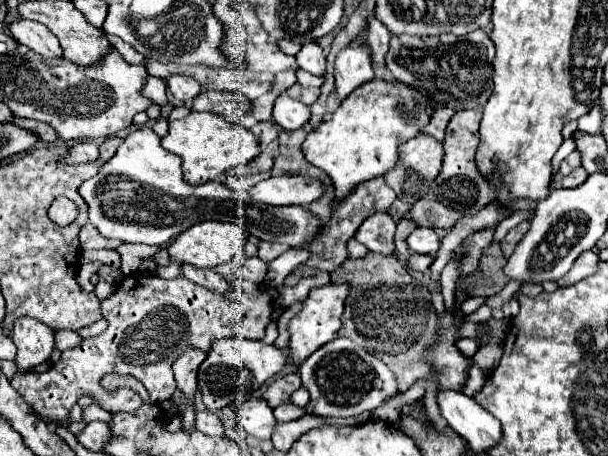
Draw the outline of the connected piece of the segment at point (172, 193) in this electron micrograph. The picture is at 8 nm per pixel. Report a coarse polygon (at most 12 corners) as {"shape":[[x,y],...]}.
{"shape":[[141,127],[81,183],[107,239],[161,245],[201,221],[297,247],[305,207],[183,181],[181,159]]}

